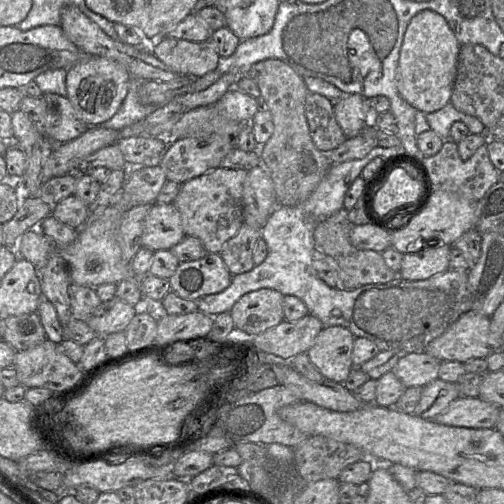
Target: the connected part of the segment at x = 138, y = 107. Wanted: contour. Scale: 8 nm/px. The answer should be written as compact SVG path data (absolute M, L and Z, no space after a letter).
M131 77L129 91L121 107L112 118L104 122L101 126L120 131L126 126L144 120L159 107L154 105L144 105L140 102L138 90L143 81L147 80Z

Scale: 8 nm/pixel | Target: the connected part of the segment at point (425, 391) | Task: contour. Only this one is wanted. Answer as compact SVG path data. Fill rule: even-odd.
M435 379L422 387L421 398L414 414L423 419L435 419L459 397L456 383Z

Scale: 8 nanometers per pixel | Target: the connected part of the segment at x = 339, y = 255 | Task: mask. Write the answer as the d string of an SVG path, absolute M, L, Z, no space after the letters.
M340 209L333 215L318 223L314 230L315 249L332 257L337 266L341 284L346 289L357 289L368 284L384 284L398 277L398 273L385 263L382 253L374 250L361 250L350 241L352 224L348 220L347 210Z

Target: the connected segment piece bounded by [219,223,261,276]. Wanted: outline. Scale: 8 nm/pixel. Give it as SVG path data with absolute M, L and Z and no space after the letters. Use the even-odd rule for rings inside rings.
M243 223L236 235L224 244L219 254L232 276L246 273L255 266L253 251L260 238L261 229Z

